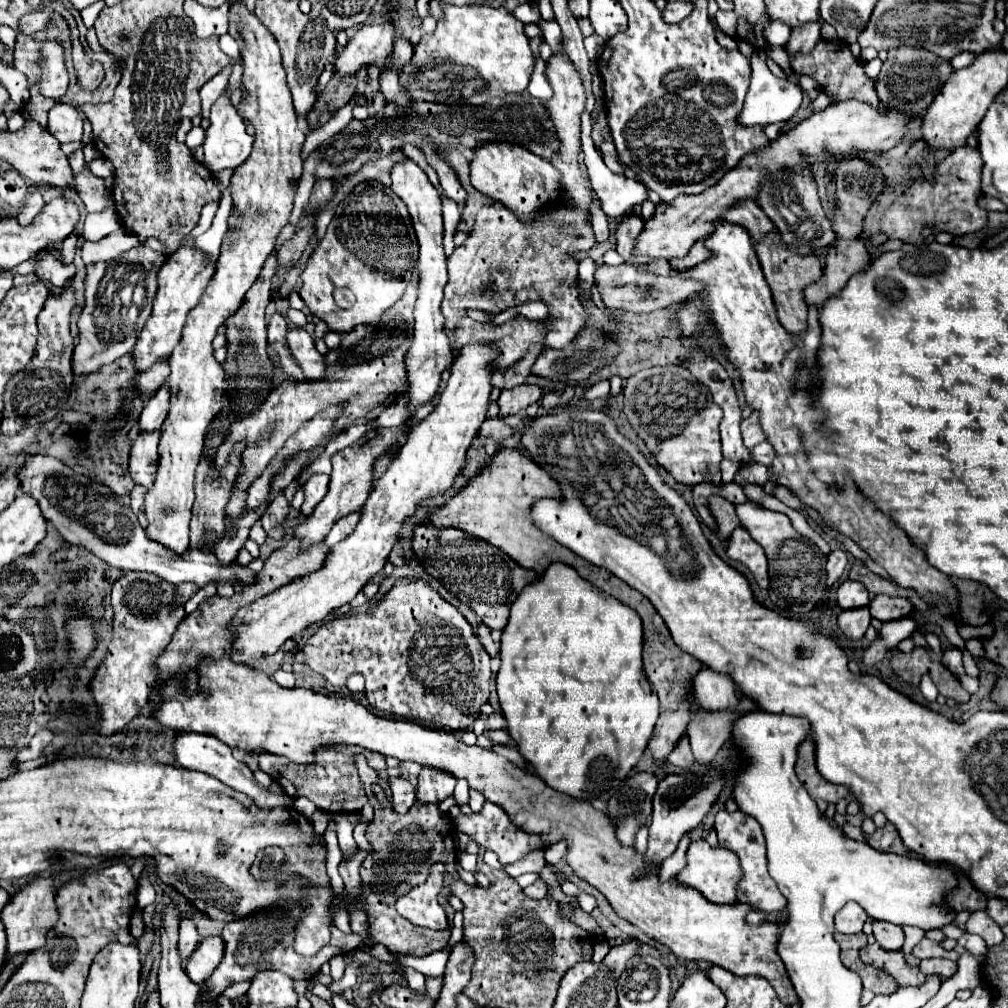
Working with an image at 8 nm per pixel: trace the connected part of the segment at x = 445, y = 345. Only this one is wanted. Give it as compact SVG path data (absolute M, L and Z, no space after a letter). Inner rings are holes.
M411 160L393 166L391 170L391 190L405 202L413 230L419 242L419 258L417 258L417 270L419 270L419 290L417 290L417 302L415 302L415 338L407 352L407 378L409 378L409 414L413 416L417 406L431 400L431 396L437 394L441 374L449 368L451 362L451 342L445 334L445 316L441 312L443 302L443 288L447 284L447 258L443 252L443 218L441 218L441 198L437 190L427 180L427 174Z

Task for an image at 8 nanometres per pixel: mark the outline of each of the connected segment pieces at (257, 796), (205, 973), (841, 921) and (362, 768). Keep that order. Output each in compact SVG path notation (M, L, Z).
M179 734L177 740L175 740L175 756L177 756L177 762L187 768L187 770L197 770L197 772L205 772L217 780L221 780L223 784L227 784L229 788L237 790L237 792L243 792L247 794L255 804L259 804L261 808L275 808L275 806L291 806L291 796L287 794L273 794L269 792L267 788L259 786L255 782L255 776L253 772L249 770L249 766L241 760L237 760L233 754L231 754L231 748L225 746L221 740L213 738L213 736L207 736L207 734Z
M221 936L203 938L185 966L185 972L191 978L191 982L195 984L205 982L213 974L213 970L219 966L223 954L225 954L225 944Z
M847 902L835 914L835 930L841 934L857 934L863 930L865 920L867 920L867 914L863 912L863 908L855 902Z
M363 756L357 758L357 770L359 770L359 776L361 776L361 781L365 787L367 796L375 796L372 791L373 783L379 784L383 790L386 788L386 779L377 776L376 771L370 766L367 766L367 762L365 762Z

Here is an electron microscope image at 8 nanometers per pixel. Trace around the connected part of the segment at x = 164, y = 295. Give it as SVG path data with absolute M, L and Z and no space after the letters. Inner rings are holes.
M183 246L175 254L167 256L165 266L161 266L161 270L159 270L159 290L157 290L157 298L153 302L153 314L147 320L147 324L141 330L139 340L135 344L133 358L135 358L137 370L147 370L159 358L167 358L173 352L173 348L181 340L185 316L193 306L197 306L205 286L209 284L209 278L213 276L213 270L215 270L215 260L209 258L205 252L201 252L199 248Z

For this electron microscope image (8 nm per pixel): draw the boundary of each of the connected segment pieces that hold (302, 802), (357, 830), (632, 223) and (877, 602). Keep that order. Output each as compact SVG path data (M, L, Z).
M295 798L293 808L295 808L297 812L301 812L303 816L307 816L307 818L311 818L311 816L313 816L313 812L317 810L317 806L315 806L309 798Z
M358 823L353 830L353 837L359 848L366 851L366 853L370 853L372 851L372 847L365 837L365 832L367 829L367 824Z
M627 214L617 230L615 230L615 240L617 240L617 252L625 258L625 262L631 260L631 250L635 246L635 240L637 240L637 234L643 230L643 220L637 216L637 214Z
M875 596L867 606L871 616L881 622L891 622L897 618L905 618L913 612L913 606L907 600L893 600L889 596Z

